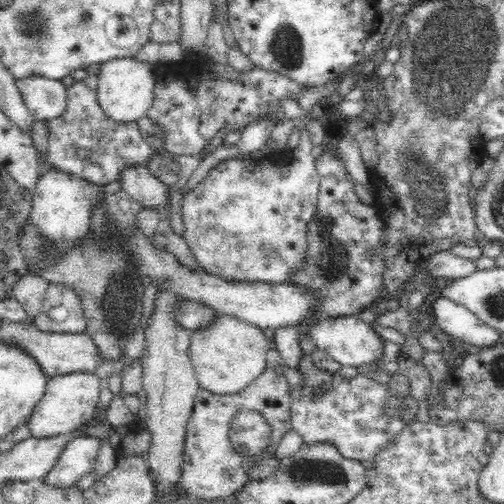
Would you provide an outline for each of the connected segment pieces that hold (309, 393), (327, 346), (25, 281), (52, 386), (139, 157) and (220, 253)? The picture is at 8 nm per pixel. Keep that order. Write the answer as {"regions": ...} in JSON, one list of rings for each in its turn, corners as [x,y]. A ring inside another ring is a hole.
{"regions":[[[[303,353],[295,372],[302,380],[300,386],[290,386],[287,390],[290,395],[290,426],[307,444],[326,442],[336,447],[344,458],[370,462],[405,425],[397,416],[385,416],[381,412],[381,402],[390,394],[385,384],[367,376],[346,379],[338,371],[320,370],[314,366],[311,356]]],[[[358,316],[327,318],[309,331],[309,337],[318,349],[329,354],[341,366],[375,365],[384,356],[384,340]]],[[[28,272],[14,286],[13,298],[17,300],[30,320],[36,319],[42,311],[43,300],[49,282],[40,276],[31,276]]],[[[70,373],[48,377],[44,394],[27,420],[31,436],[38,439],[53,438],[80,431],[94,416],[99,390],[100,379],[94,373]]],[[[94,74],[70,85],[66,112],[54,120],[46,120],[45,123],[48,127],[51,162],[58,164],[68,174],[78,174],[94,185],[104,186],[118,181],[126,168],[146,166],[156,152],[142,138],[137,121],[116,122],[104,114],[98,105],[97,75]],[[78,149],[90,150],[88,158],[78,158]]],[[[302,146],[263,161],[251,156],[228,158],[210,168],[196,188],[182,194],[183,237],[200,268],[226,281],[281,283],[301,263],[306,227],[319,191],[315,158]]]]}

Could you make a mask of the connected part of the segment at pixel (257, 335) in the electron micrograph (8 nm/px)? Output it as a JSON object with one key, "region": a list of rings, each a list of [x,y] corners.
{"region":[[[220,314],[190,335],[190,363],[201,388],[216,394],[232,394],[246,388],[268,369],[269,340],[256,326],[239,318]]]}

